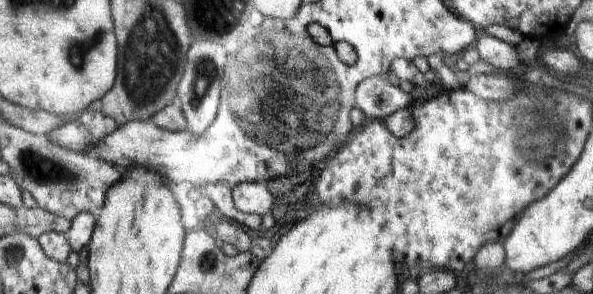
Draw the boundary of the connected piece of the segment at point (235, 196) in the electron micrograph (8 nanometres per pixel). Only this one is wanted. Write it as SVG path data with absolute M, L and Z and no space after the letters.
M243 182L231 187L232 200L235 208L245 214L263 217L276 204L272 192L266 183Z

